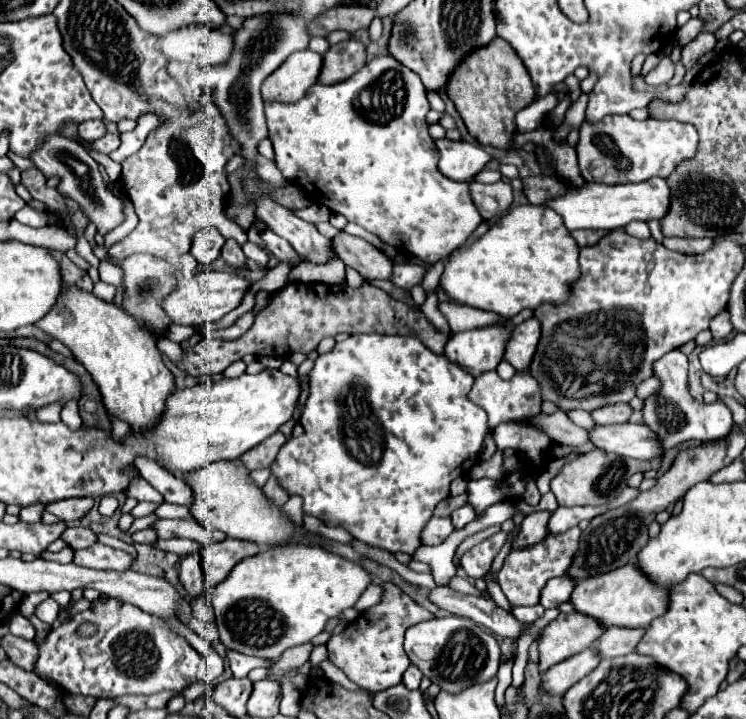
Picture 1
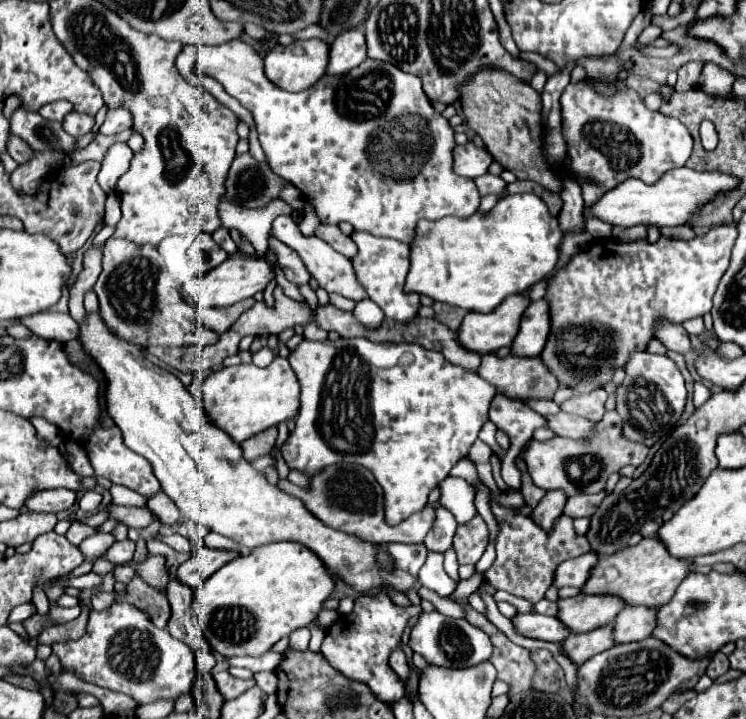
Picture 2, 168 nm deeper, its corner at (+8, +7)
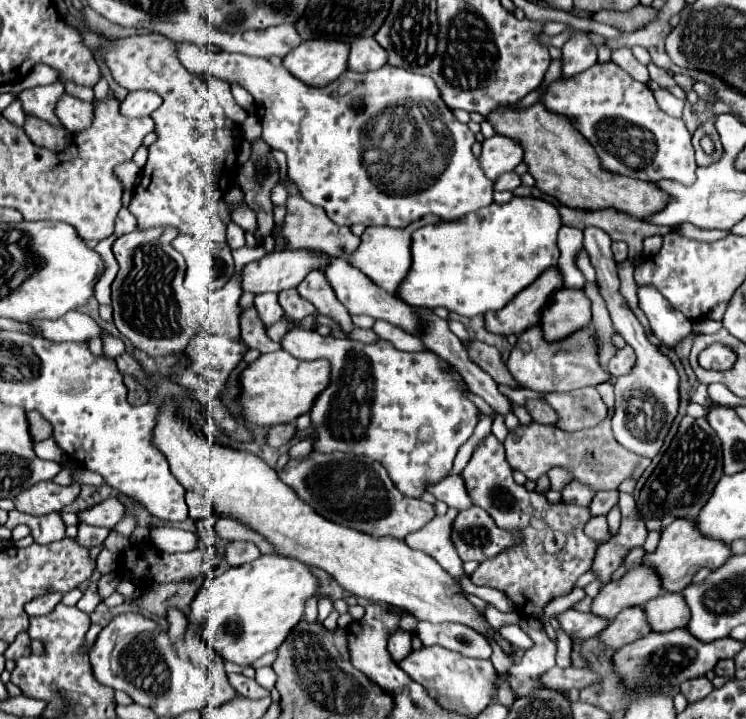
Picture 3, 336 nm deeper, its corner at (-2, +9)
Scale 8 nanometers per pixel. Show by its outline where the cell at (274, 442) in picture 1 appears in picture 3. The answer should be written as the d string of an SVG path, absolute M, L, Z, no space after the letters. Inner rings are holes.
M284 423L284 425L274 425L270 431L268 431L268 445L270 447L284 447L288 445L296 435L296 425L292 423Z

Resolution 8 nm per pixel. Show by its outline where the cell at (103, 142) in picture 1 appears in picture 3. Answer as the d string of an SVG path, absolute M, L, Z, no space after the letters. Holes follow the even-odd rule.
M134 91L128 93L128 97L122 101L120 111L126 117L146 117L152 111L156 111L160 105L162 99L154 91Z

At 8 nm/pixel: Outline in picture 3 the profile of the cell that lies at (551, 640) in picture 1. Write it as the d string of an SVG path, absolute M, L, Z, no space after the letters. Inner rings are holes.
M642 565L628 571L618 581L606 583L592 603L592 613L614 619L622 609L644 605L662 593L664 589L660 589L660 575L656 575L652 567Z

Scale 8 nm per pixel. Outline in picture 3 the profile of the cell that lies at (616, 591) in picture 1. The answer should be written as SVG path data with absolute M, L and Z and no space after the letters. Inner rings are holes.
M676 519L674 523L670 523L662 531L662 537L660 537L660 543L658 543L656 551L646 555L644 563L658 571L664 591L674 591L676 593L676 591L682 591L684 587L688 587L692 583L692 577L698 569L702 569L702 567L716 569L728 557L730 557L730 547L726 543L720 543L718 539L704 537L704 533L698 531L694 519Z

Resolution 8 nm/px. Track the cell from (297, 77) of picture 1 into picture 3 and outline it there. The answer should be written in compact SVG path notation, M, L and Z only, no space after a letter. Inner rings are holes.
M310 39L284 57L284 67L306 85L324 87L348 69L348 51L348 43Z

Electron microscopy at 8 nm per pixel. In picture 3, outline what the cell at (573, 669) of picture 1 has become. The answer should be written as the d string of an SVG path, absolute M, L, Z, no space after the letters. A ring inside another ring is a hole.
M630 607L618 613L616 619L610 621L610 625L600 633L600 639L610 647L624 647L640 637L646 637L652 633L652 627L648 627L646 615L642 607Z

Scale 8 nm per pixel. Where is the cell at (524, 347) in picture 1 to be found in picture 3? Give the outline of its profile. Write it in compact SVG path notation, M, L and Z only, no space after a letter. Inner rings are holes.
M560 289L552 295L542 313L542 329L548 341L564 339L566 335L586 327L592 321L592 301L582 289Z

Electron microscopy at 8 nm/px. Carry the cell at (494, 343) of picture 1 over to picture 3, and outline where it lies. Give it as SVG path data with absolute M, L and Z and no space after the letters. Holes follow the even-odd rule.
M552 267L552 271L546 271L528 287L528 291L520 291L504 311L488 311L486 317L486 329L496 335L520 335L528 327L540 323L540 315L550 299L558 289L564 287L564 279L558 267Z

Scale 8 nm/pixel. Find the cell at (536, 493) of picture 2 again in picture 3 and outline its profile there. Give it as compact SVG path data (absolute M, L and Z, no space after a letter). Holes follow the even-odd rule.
M554 467L552 471L548 471L548 477L550 477L550 485L554 491L562 491L562 487L572 481L572 475L568 475L568 471L564 471L562 467L558 469Z

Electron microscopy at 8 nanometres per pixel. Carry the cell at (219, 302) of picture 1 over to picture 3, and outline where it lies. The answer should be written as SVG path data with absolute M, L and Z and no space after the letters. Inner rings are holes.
M282 249L264 255L260 261L248 263L242 271L242 287L250 293L284 291L294 289L310 271L324 269L328 265L326 255L304 249Z

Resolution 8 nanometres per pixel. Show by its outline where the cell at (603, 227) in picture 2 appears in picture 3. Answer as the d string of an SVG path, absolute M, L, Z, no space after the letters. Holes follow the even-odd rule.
M612 61L596 63L590 69L586 69L584 73L568 77L568 79L560 77L558 81L550 83L544 89L544 95L540 97L540 103L544 103L544 107L552 113L560 113L560 115L568 117L570 123L596 149L598 157L602 159L602 167L612 171L612 173L628 175L628 177L634 177L634 179L640 179L640 181L676 179L684 185L690 185L696 179L696 175L694 175L694 171L696 171L694 147L692 147L690 133L688 133L684 121L666 115L658 107L650 87L646 83L640 83L640 81L632 79L624 69L620 69Z

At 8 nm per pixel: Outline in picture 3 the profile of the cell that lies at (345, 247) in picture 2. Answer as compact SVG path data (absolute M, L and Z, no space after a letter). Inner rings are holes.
M300 195L288 197L284 225L274 227L272 233L284 237L288 243L288 249L318 249L320 253L326 253L330 257L342 257L342 259L346 259L360 245L360 237L356 237L348 227L338 227L336 223L332 223L320 207L306 203Z

